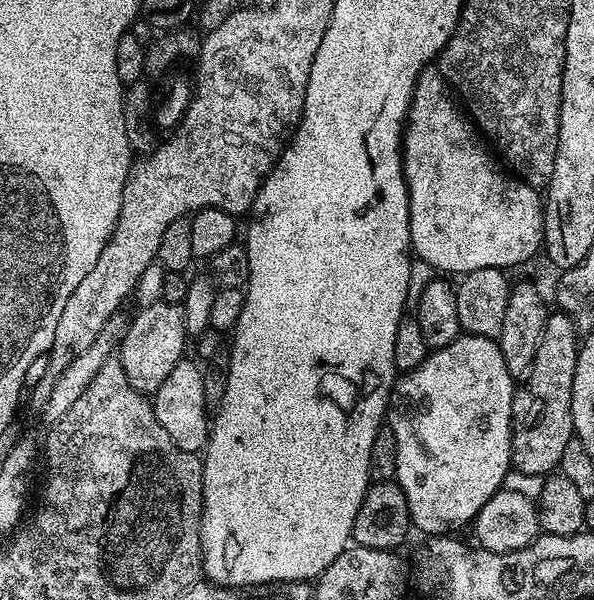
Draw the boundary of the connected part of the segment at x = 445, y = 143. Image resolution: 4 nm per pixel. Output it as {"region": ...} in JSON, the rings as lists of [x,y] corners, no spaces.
{"region":[[[431,64],[420,72],[412,92],[410,110],[406,113],[402,136],[402,171],[410,193],[410,249],[434,271],[442,273],[443,270],[455,276],[470,274],[480,268],[518,266],[528,261],[537,250],[539,253],[543,245],[543,195],[499,165],[495,155],[484,145],[475,123],[465,113],[462,115],[458,111],[459,103],[454,103],[450,94],[452,90],[446,77],[437,65]]]}

